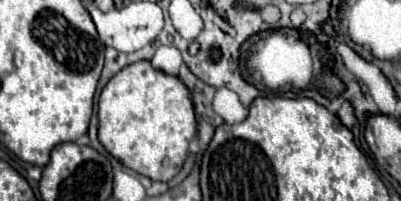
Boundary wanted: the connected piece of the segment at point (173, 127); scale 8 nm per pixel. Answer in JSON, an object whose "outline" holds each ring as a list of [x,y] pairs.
{"outline":[[[139,60],[129,64],[121,72],[117,72],[99,96],[99,142],[105,150],[117,158],[123,166],[155,180],[155,182],[169,182],[173,176],[179,174],[183,162],[189,154],[189,142],[197,132],[195,108],[191,108],[191,96],[187,96],[187,88],[177,76],[167,76],[151,66],[149,60]]]}

